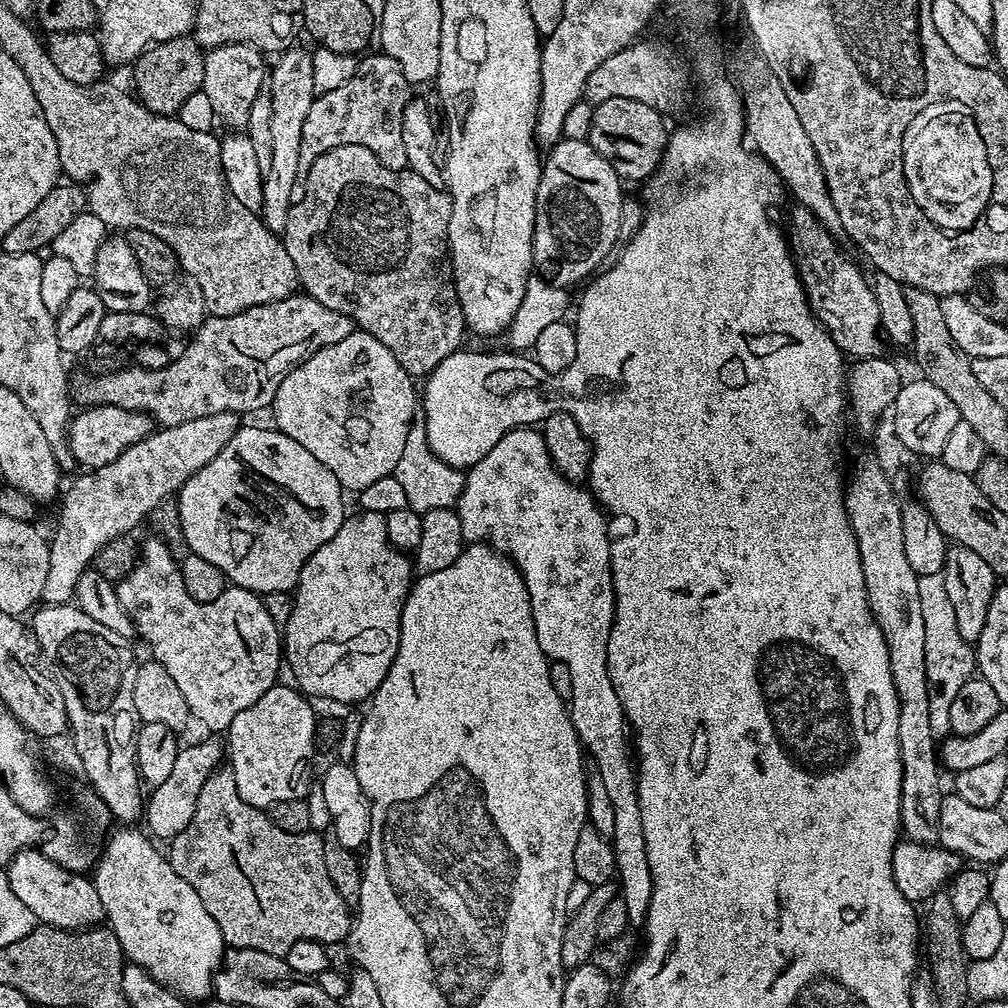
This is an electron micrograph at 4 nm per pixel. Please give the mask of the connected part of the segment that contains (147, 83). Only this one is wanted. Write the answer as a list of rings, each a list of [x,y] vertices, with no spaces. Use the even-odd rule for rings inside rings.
[[[191,35],[170,38],[147,48],[134,62],[136,68],[135,95],[141,104],[156,116],[175,117],[190,94],[204,87],[205,49]]]

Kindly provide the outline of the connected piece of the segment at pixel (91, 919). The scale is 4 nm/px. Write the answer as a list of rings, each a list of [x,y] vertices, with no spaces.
[[[24,848],[6,866],[10,890],[18,894],[18,898],[26,905],[26,910],[33,912],[41,925],[49,928],[70,928],[73,930],[87,930],[99,925],[104,920],[102,898],[98,898],[95,883],[87,875],[66,870],[58,862],[46,858],[39,848]]]

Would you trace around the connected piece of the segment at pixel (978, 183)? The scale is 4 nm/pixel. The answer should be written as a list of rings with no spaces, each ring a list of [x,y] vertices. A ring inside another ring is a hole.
[[[947,98],[933,104],[924,104],[904,128],[904,136],[899,140],[898,146],[902,150],[902,166],[908,189],[914,202],[918,202],[922,214],[926,214],[930,222],[934,222],[948,234],[971,228],[984,213],[984,207],[992,197],[992,167],[980,126],[974,122],[967,106]]]

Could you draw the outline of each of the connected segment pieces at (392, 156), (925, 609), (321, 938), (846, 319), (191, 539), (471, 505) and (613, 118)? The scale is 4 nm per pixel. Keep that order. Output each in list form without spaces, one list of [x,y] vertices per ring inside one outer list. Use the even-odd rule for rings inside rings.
[[[383,54],[367,56],[357,63],[354,74],[346,78],[342,86],[319,93],[310,106],[310,114],[306,114],[306,122],[302,125],[298,178],[294,178],[294,187],[290,190],[292,205],[302,202],[310,166],[314,166],[316,159],[326,154],[326,150],[334,150],[338,146],[366,146],[382,166],[395,172],[408,168],[406,145],[402,142],[402,114],[409,100],[413,99],[413,85],[408,83],[406,74],[402,74],[402,66],[398,66],[394,58]]]
[[[943,575],[922,576],[918,582],[918,598],[922,602],[922,623],[926,626],[926,682],[930,698],[930,730],[936,741],[943,741],[950,732],[950,706],[958,690],[977,675],[973,645],[958,634],[954,605],[946,594]]]
[[[220,766],[203,783],[190,824],[170,840],[167,845],[169,848],[166,848],[166,855],[174,874],[178,874],[178,878],[182,878],[182,882],[190,882],[190,886],[194,886],[198,898],[202,898],[202,906],[206,906],[210,918],[214,918],[214,922],[218,922],[218,930],[222,930],[222,938],[225,942],[231,941],[235,932],[249,932],[250,935],[256,936],[253,940],[247,941],[246,947],[250,950],[262,950],[266,954],[283,957],[290,950],[290,946],[294,946],[294,942],[316,940],[319,944],[325,945],[339,940],[347,941],[348,934],[352,930],[354,916],[350,911],[350,906],[341,898],[338,890],[334,890],[334,882],[330,882],[330,874],[326,874],[326,862],[322,858],[323,845],[324,837],[319,831],[309,830],[302,834],[286,834],[286,830],[278,830],[278,826],[274,826],[274,822],[265,809],[250,806],[250,802],[246,802],[242,798],[242,794],[238,794],[237,782],[231,767]]]
[[[798,206],[794,210],[790,218],[791,228],[788,229],[786,238],[789,248],[792,249],[793,259],[796,261],[797,276],[807,295],[808,307],[847,357],[856,360],[876,360],[883,357],[885,341],[880,330],[881,314],[878,313],[876,294],[871,283],[869,280],[867,282],[855,262],[842,252],[835,241],[835,235],[829,232],[808,208]]]
[[[272,426],[269,428],[239,427],[222,452],[193,474],[178,492],[182,530],[186,534],[189,553],[206,558],[206,562],[214,562],[214,566],[218,566],[218,570],[222,570],[224,577],[235,587],[245,588],[257,594],[274,591],[291,593],[295,589],[296,584],[300,581],[302,566],[308,561],[310,554],[314,554],[314,550],[318,550],[318,546],[326,546],[326,542],[330,542],[330,538],[334,538],[334,534],[338,534],[342,522],[346,519],[344,496],[346,497],[346,492],[340,487],[338,478],[334,478],[334,474],[330,474],[330,470],[326,470],[326,466],[322,466],[322,462],[318,462],[318,458],[314,458],[314,454],[310,454],[310,450],[306,450],[298,442],[294,442],[294,438],[290,438],[285,432]]]
[[[532,426],[512,428],[498,442],[498,446],[494,446],[494,450],[490,450],[490,454],[486,454],[486,458],[479,460],[473,468],[467,469],[464,478],[464,489],[460,491],[460,498],[456,501],[454,509],[461,518],[462,534],[464,535],[465,541],[487,542],[491,544],[497,552],[506,553],[508,559],[516,565],[516,569],[520,571],[520,576],[523,578],[524,585],[528,591],[534,626],[536,627],[538,642],[542,646],[544,655],[548,657],[549,661],[557,664],[564,664],[566,670],[570,670],[570,682],[572,683],[570,715],[572,718],[572,725],[576,731],[577,738],[580,739],[583,751],[590,757],[591,765],[593,762],[596,766],[596,768],[594,768],[595,775],[600,776],[603,784],[606,786],[606,794],[610,798],[610,806],[614,810],[614,834],[610,839],[612,842],[612,849],[614,850],[614,858],[616,859],[618,896],[619,899],[626,902],[626,914],[628,915],[629,925],[643,925],[646,914],[648,913],[648,907],[650,906],[652,875],[650,874],[650,862],[646,858],[646,838],[642,835],[642,810],[638,806],[634,767],[632,768],[632,760],[628,757],[628,740],[624,737],[624,728],[626,732],[624,707],[618,702],[618,694],[614,694],[614,686],[610,682],[610,674],[608,673],[608,639],[610,638],[610,630],[612,629],[612,619],[616,613],[616,591],[612,585],[612,540],[610,539],[610,535],[608,536],[609,517],[606,515],[605,509],[601,507],[596,497],[592,495],[587,487],[581,486],[577,481],[567,480],[567,478],[553,466],[550,454],[546,450],[543,431],[537,430]]]
[[[609,98],[607,102],[595,105],[592,109],[590,134],[587,142],[610,162],[619,174],[621,181],[647,181],[664,160],[670,128],[664,125],[665,117],[656,112],[646,102],[634,102],[634,98]]]

